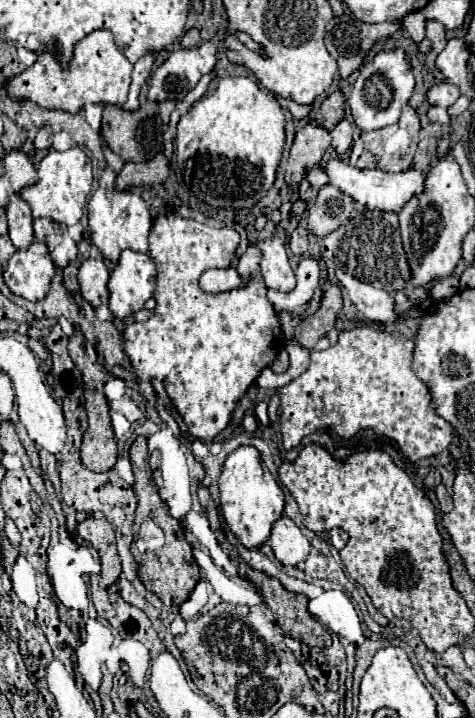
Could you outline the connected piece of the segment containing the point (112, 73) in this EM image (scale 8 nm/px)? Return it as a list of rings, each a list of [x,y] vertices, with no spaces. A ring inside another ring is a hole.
[[[98,29],[76,43],[74,55],[66,67],[62,67],[52,53],[40,53],[30,69],[8,81],[6,91],[12,99],[28,97],[44,109],[62,109],[76,113],[86,103],[112,103],[122,107],[128,99],[130,83],[132,63],[116,47],[114,35],[108,29]]]

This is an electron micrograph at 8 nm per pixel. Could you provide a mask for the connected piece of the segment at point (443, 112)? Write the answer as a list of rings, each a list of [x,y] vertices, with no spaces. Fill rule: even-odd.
[[[432,107],[432,109],[428,111],[428,119],[430,119],[430,121],[436,121],[436,123],[442,123],[442,125],[448,125],[448,123],[450,123],[448,109],[444,109],[444,107]]]

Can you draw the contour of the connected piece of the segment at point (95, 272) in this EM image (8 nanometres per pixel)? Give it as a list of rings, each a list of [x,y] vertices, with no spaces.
[[[86,259],[78,269],[78,285],[82,297],[92,305],[108,303],[108,267],[102,259]]]

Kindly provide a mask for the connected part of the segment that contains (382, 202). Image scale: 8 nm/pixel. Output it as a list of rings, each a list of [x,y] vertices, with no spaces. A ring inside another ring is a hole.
[[[328,159],[324,165],[324,171],[336,189],[350,195],[352,199],[366,205],[368,209],[398,213],[404,207],[404,203],[412,199],[414,193],[420,193],[424,189],[424,173],[418,169],[408,169],[402,173],[388,173],[388,171],[380,171],[380,169],[356,169],[340,159]]]

